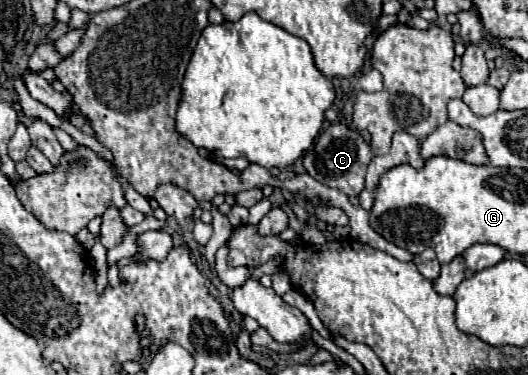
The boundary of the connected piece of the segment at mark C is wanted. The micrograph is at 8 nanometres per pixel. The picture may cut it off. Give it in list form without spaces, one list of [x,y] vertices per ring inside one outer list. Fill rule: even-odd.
[[[341,122],[329,124],[317,138],[315,148],[303,156],[303,166],[311,178],[329,188],[337,188],[347,196],[357,196],[365,188],[365,170],[371,160],[371,148],[355,128]]]

